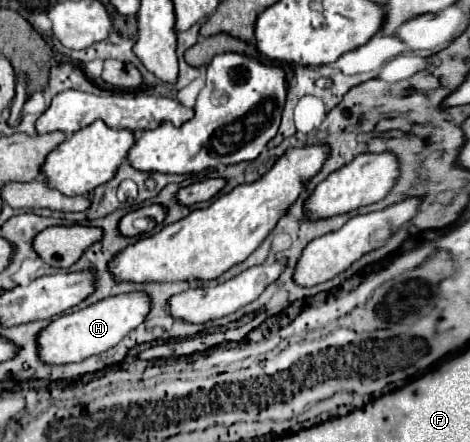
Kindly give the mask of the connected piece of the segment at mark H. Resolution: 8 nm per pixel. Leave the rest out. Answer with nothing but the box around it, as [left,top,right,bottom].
[39,292,151,364]

